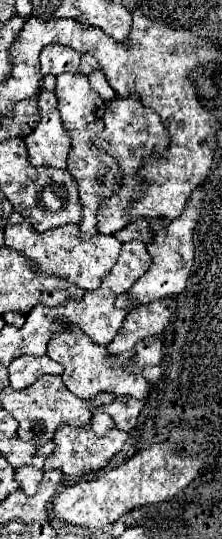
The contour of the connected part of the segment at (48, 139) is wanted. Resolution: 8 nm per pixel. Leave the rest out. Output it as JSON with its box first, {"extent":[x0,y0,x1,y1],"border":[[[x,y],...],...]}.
{"extent":[25,91,71,167],"border":[[[51,91],[41,93],[39,97],[41,121],[35,131],[25,137],[27,153],[31,165],[51,165],[51,167],[67,167],[67,155],[71,151],[71,137],[67,135],[59,109],[57,97]]]}

